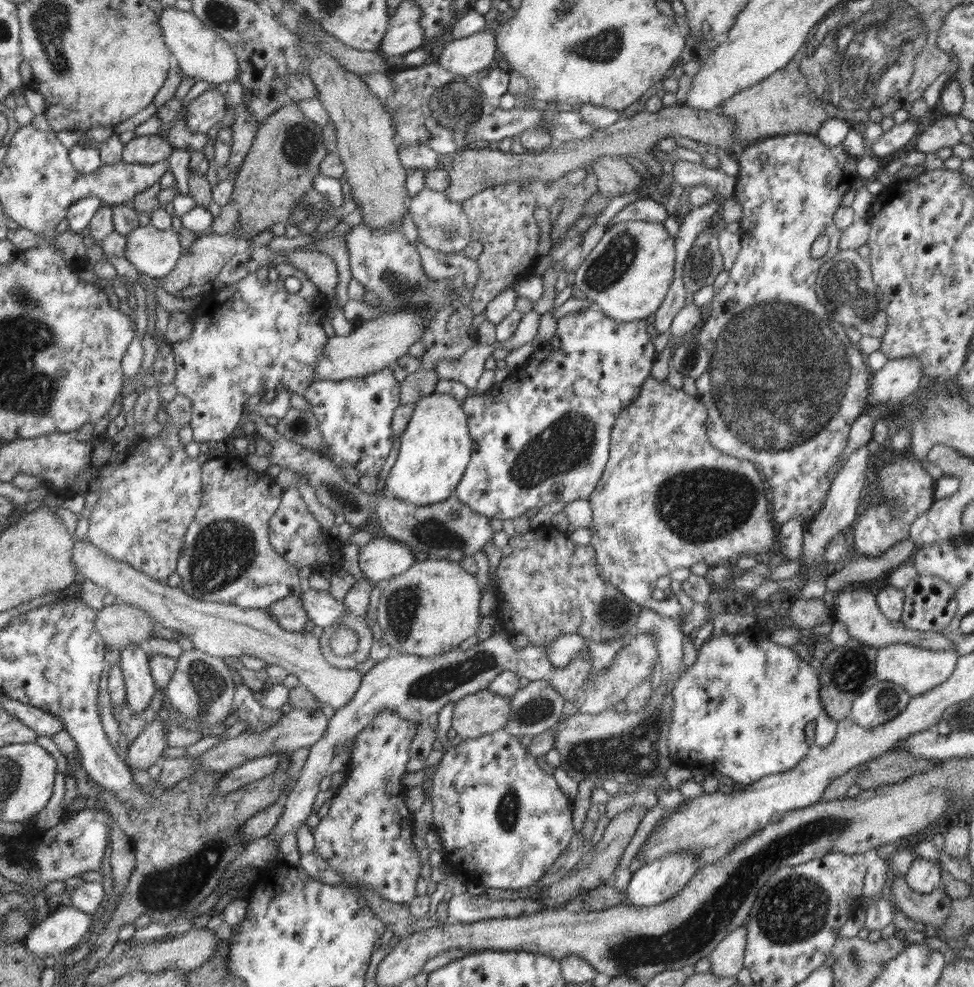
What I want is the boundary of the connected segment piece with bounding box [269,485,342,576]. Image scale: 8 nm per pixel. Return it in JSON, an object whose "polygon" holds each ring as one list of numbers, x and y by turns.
{"polygon":[[293,485,281,491,280,501,279,507,269,520,269,538,272,549,299,570,309,567,313,572,327,572,331,576,342,570,342,564,340,564,342,544,314,519,314,515,308,511,298,488]]}

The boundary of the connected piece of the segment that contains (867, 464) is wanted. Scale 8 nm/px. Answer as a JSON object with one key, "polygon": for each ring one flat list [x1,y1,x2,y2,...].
{"polygon":[[862,445,855,450,850,456,847,456,846,462,840,467,835,479,831,482,828,496,822,510,813,518,812,522,806,524,803,532,802,554,804,559,804,574,808,576,804,589,800,591,800,596,807,599,822,599,828,592,828,583,826,580,830,578,830,564,824,559,826,547,833,538,837,538,838,534,844,529,849,528,862,505,860,496,863,495,862,489,868,486,868,482,872,476,872,462,866,445]]}

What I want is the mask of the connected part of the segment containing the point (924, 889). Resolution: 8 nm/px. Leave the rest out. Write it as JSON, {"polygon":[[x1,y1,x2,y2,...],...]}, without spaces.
{"polygon":[[916,855,916,860,914,859,912,861,905,879,912,890,922,894,928,894,935,888,942,887,940,878,942,871,940,867,940,864]]}

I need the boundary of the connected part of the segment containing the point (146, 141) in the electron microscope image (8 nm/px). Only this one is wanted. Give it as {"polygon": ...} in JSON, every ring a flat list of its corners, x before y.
{"polygon":[[138,136,130,140,128,144,124,144,121,154,122,162,128,164,156,164,161,160,168,160,174,151,165,137,154,136]]}

